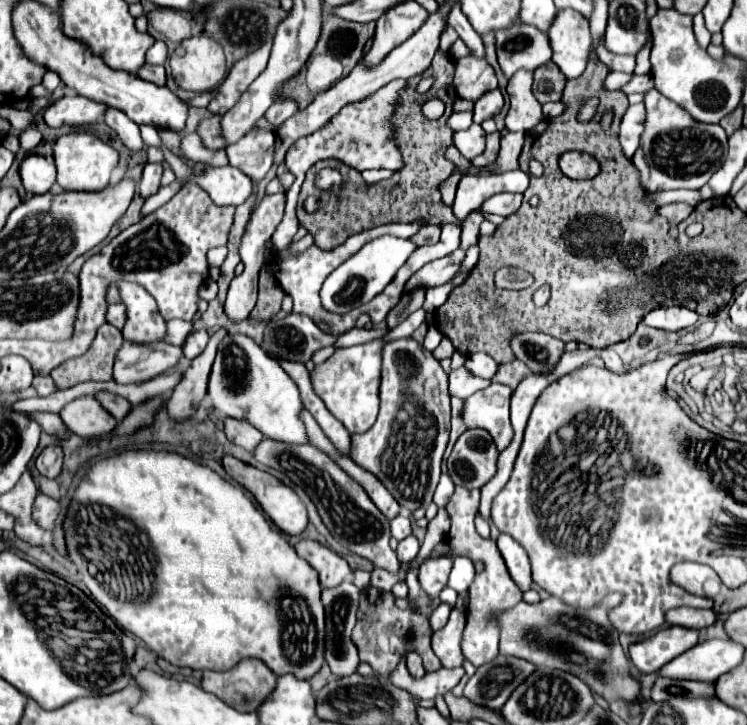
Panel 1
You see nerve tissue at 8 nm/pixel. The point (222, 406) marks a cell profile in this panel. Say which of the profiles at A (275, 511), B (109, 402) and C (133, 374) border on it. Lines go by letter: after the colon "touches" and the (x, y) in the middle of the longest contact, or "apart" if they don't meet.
A: apart
B: apart
C: apart

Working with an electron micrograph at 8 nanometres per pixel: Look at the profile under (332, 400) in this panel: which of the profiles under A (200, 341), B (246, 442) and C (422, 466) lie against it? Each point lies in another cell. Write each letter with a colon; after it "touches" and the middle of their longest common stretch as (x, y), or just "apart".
A: apart
B: apart
C: touches (379, 385)

